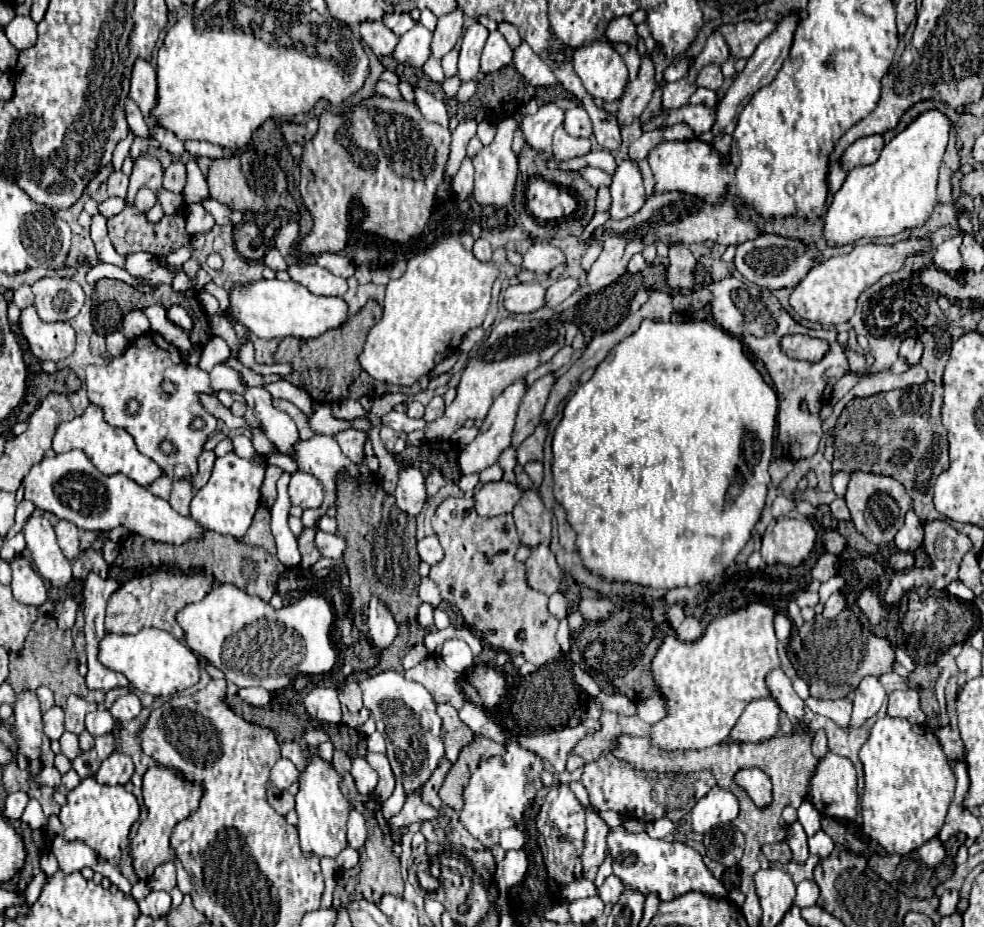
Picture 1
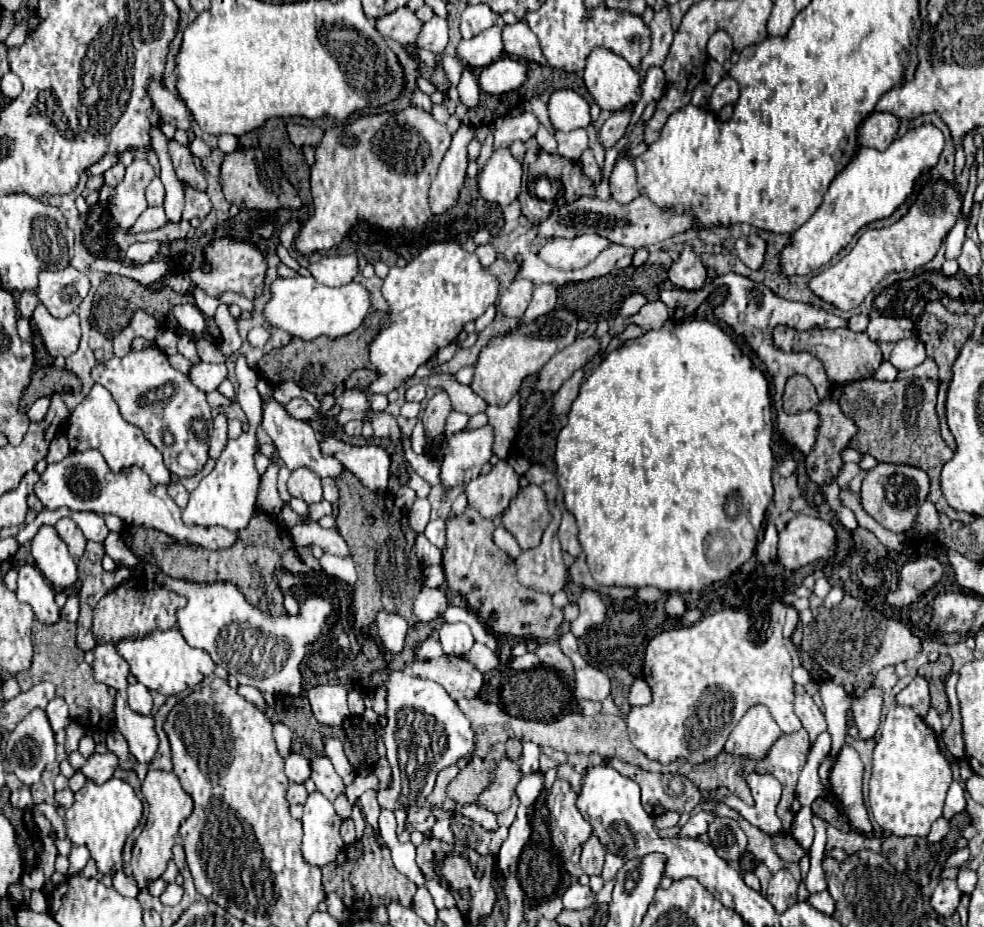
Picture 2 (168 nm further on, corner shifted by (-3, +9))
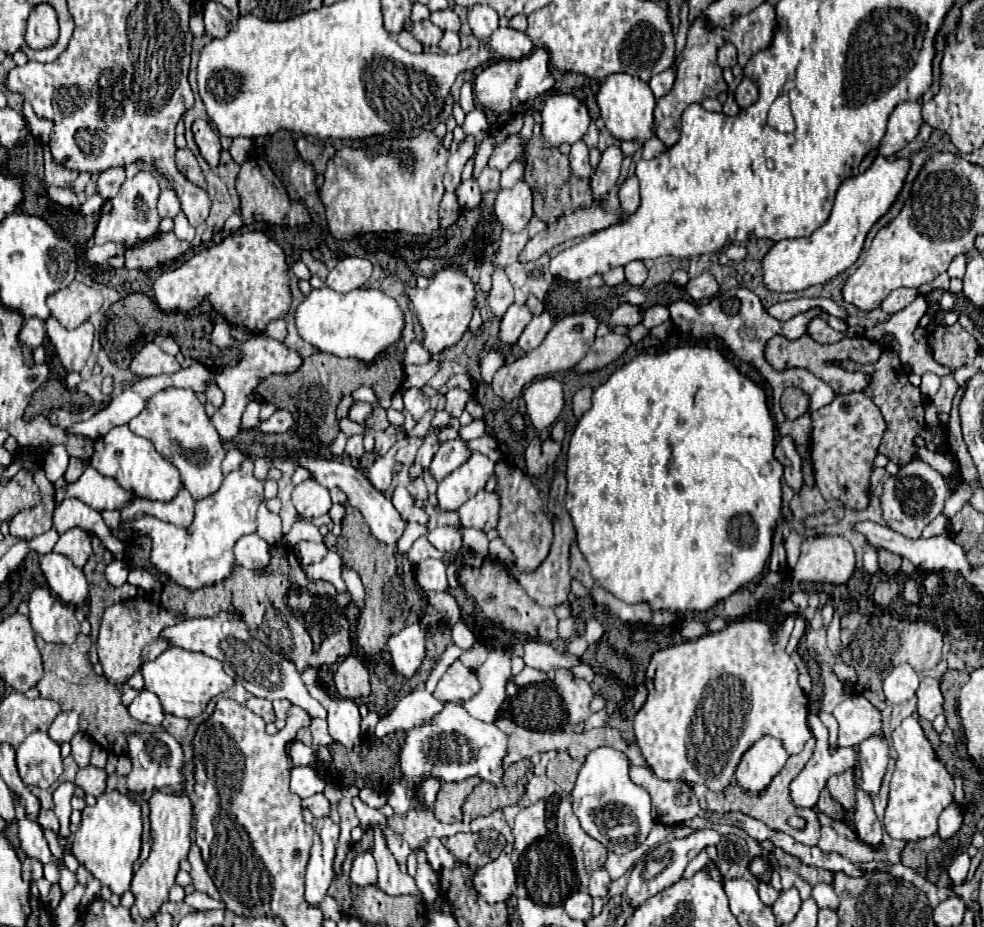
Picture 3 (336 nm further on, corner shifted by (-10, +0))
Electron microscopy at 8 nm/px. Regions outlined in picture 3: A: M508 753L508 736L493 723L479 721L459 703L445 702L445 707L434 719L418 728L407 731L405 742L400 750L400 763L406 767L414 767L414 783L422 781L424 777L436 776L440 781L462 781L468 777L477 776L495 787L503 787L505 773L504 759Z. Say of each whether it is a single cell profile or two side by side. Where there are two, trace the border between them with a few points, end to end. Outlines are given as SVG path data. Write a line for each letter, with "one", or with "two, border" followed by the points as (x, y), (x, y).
A: one

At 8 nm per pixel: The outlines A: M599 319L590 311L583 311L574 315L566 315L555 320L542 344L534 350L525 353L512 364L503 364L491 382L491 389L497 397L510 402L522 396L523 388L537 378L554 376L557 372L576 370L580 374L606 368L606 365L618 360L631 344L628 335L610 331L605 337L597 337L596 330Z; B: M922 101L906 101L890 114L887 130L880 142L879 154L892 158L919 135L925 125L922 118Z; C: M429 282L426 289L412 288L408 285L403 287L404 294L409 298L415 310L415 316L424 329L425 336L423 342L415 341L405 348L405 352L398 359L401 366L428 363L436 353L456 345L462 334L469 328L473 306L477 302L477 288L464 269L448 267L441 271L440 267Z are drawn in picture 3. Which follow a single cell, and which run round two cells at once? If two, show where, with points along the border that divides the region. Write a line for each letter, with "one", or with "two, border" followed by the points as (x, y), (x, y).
A: two, border (595, 338), (589, 349), (575, 366), (575, 369)
B: one
C: one

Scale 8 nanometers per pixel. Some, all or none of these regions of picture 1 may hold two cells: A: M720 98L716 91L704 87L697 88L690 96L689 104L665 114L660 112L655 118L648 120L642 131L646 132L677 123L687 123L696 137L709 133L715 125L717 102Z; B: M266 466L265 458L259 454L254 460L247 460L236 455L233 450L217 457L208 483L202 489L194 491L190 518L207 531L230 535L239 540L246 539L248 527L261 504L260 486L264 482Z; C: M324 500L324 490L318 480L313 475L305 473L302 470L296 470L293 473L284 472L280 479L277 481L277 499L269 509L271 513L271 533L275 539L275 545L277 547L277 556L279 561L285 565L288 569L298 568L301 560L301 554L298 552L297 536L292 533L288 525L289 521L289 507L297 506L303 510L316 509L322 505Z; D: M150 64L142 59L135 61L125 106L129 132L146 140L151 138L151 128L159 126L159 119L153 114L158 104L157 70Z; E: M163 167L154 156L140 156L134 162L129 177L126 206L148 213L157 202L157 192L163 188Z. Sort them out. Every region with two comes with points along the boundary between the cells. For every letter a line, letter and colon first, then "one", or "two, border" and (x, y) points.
A: two, border (689, 104), (701, 103), (708, 106), (716, 106)
B: one
C: two, border (291, 474), (287, 484), (288, 502), (290, 504)
D: two, border (129, 98), (135, 103), (143, 121), (150, 128)
E: two, border (156, 192), (150, 188), (142, 187), (135, 194), (133, 205)

